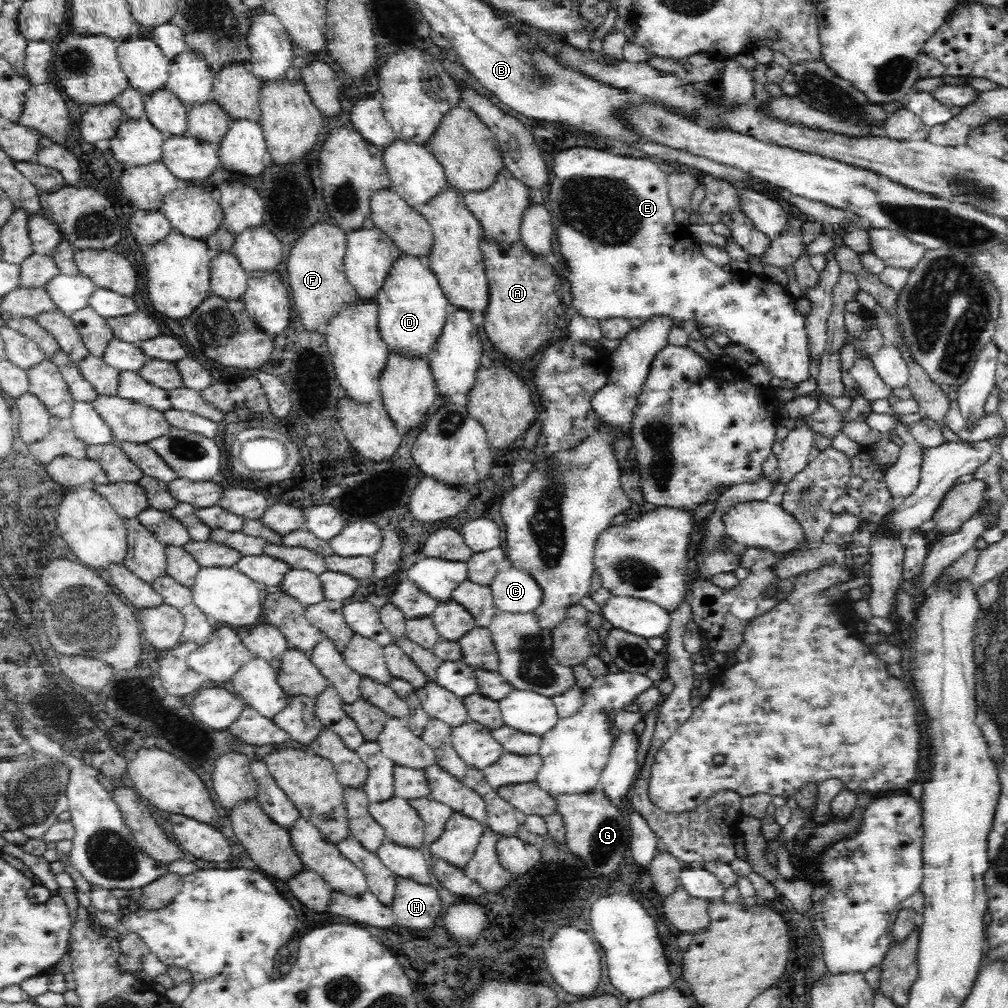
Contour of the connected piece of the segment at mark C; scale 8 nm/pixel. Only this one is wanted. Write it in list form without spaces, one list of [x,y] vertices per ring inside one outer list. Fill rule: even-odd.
[[[510,566],[499,571],[489,587],[499,612],[526,614],[541,605],[541,586],[538,586],[530,572],[522,571],[518,567]]]

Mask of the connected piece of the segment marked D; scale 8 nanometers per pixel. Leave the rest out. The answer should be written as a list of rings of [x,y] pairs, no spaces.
[[[400,254],[394,260],[374,301],[378,307],[378,330],[392,354],[421,355],[428,360],[448,314],[448,299],[438,277],[425,260],[417,255]]]

